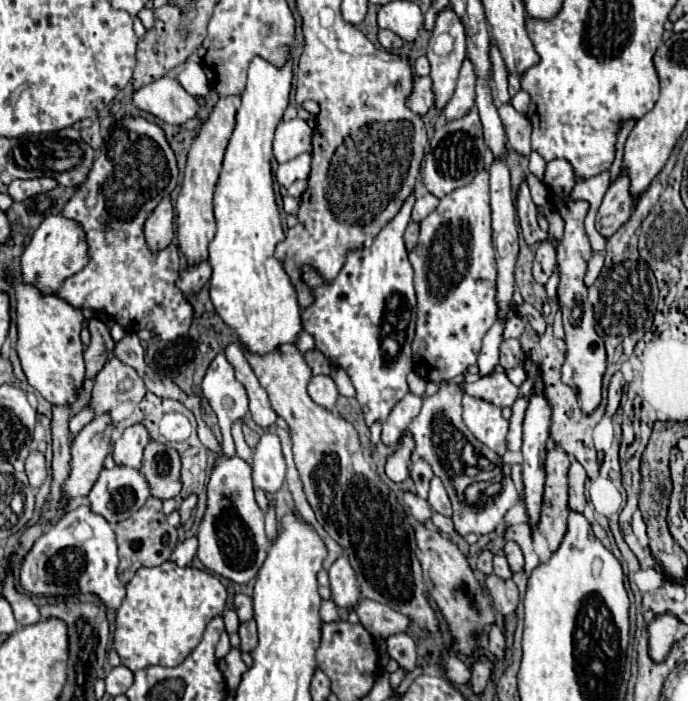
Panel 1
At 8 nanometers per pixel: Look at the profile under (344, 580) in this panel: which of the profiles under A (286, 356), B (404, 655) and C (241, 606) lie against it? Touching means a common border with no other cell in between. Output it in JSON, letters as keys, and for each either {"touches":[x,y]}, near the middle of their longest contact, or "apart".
{"A":{"touches":[355,574]},"B":"apart","C":"apart"}

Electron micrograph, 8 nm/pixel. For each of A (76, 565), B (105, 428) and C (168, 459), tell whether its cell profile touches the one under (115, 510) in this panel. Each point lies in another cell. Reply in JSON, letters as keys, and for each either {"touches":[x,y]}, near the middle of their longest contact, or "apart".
{"A":{"touches":[101,515]},"B":{"touches":[94,483]},"C":{"touches":[146,480]}}

